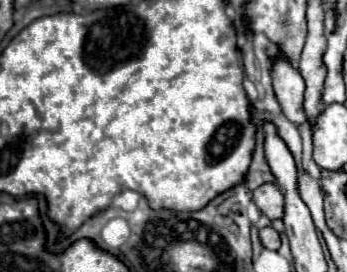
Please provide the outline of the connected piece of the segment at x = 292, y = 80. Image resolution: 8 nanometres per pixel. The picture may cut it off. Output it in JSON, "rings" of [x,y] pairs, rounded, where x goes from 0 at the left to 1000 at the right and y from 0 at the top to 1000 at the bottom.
{"rings":[[[807,210],[784,239],[784,305],[824,438],[841,445],[853,467],[865,467],[882,445],[882,423],[870,401],[876,290],[818,210]]]}

